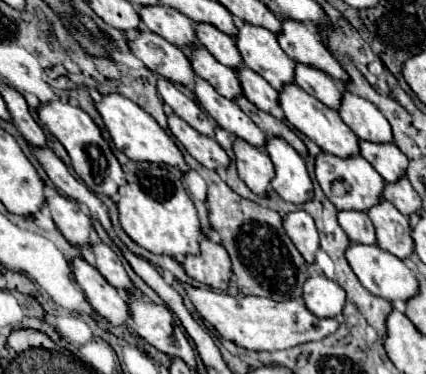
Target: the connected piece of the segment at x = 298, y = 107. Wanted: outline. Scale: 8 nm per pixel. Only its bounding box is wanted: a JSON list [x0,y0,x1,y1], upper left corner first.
[279,84,359,156]

